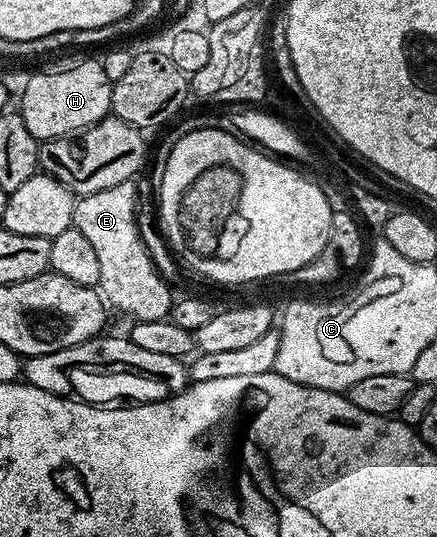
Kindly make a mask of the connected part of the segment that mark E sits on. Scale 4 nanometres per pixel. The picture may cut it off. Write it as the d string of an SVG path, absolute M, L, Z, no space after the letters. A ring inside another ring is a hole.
M130 181L111 185L111 189L99 189L99 193L82 195L73 204L73 227L95 249L99 257L99 290L110 308L118 307L125 315L134 315L137 321L168 319L173 308L175 294L161 280L145 243L137 228L137 187Z

